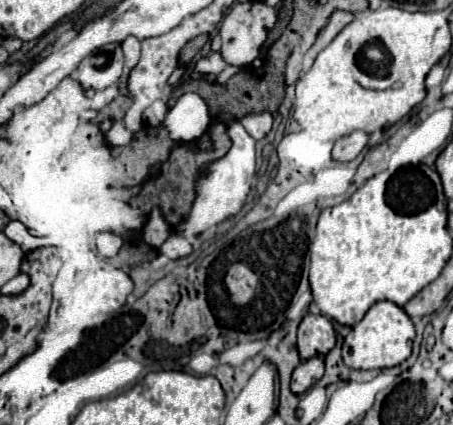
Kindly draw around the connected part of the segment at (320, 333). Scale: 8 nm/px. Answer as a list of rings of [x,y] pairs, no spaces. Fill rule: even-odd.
[[[307,313],[297,331],[297,351],[301,361],[325,357],[335,347],[333,323],[321,313]]]

